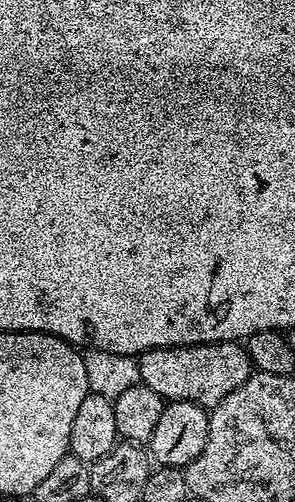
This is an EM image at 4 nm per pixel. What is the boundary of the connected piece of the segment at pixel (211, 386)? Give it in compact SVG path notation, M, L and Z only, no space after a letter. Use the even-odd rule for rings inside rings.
M218 340L215 344L190 344L176 348L154 348L140 352L139 383L157 390L164 401L184 400L208 410L215 407L244 382L253 371L247 349L233 340Z

